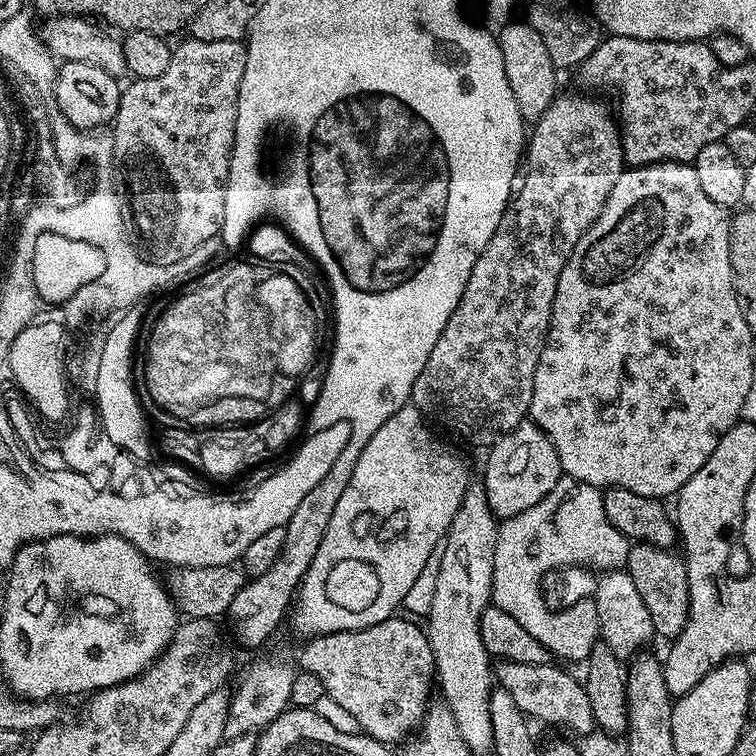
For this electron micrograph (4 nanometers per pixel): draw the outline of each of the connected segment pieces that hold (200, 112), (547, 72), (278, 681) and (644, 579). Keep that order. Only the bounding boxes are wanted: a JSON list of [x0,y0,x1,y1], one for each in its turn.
[[111,38,247,264],[498,22,558,122],[224,652,296,740],[626,542,690,642]]

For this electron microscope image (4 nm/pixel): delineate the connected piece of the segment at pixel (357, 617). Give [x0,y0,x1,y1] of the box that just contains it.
[290,402,470,638]

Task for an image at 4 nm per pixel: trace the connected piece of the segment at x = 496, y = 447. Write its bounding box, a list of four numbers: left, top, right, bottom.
[482,422,562,518]

